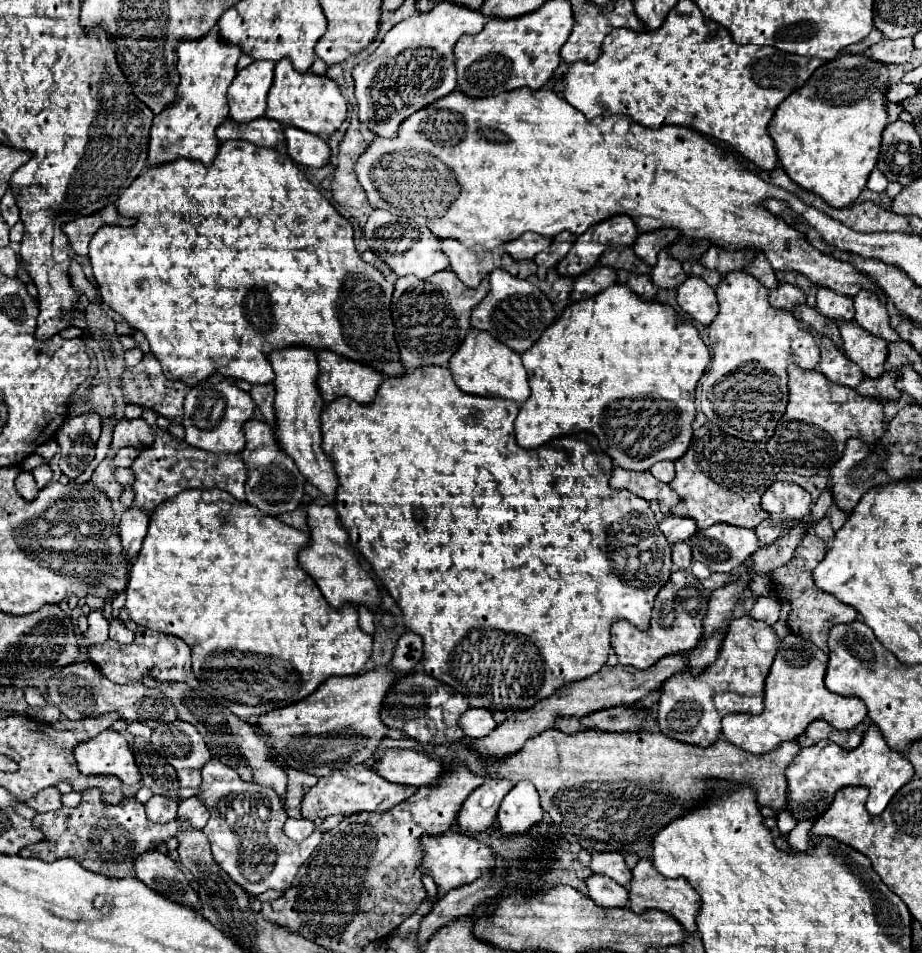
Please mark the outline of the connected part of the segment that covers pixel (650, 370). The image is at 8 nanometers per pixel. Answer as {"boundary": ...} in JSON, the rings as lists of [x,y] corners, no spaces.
{"boundary":[[[611,285],[589,299],[569,305],[537,339],[537,345],[521,355],[529,373],[531,395],[515,419],[517,443],[533,449],[553,437],[587,431],[599,439],[601,449],[615,465],[631,471],[647,471],[657,461],[679,459],[693,435],[695,385],[711,355],[695,325],[681,325],[671,313],[675,313],[671,307],[657,301],[641,301],[623,285]]]}

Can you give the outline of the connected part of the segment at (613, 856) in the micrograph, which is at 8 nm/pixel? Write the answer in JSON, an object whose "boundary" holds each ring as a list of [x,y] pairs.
{"boundary":[[[597,851],[597,853],[593,853],[589,867],[591,867],[593,873],[609,875],[611,879],[615,879],[621,885],[625,885],[631,879],[631,871],[625,865],[623,855],[617,853],[617,851]]]}

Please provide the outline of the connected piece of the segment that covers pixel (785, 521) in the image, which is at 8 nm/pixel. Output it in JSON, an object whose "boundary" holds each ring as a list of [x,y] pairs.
{"boundary":[[[775,481],[761,497],[761,507],[769,513],[769,521],[763,521],[755,533],[761,543],[769,545],[787,533],[791,523],[809,515],[811,495],[793,481]]]}

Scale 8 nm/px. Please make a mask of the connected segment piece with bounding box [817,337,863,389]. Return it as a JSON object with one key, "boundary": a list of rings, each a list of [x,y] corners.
{"boundary":[[[829,337],[821,339],[821,361],[819,361],[817,369],[825,377],[829,377],[829,381],[839,383],[839,385],[847,385],[847,387],[853,387],[853,389],[863,379],[859,365],[849,361],[845,357],[845,353],[829,341]]]}

